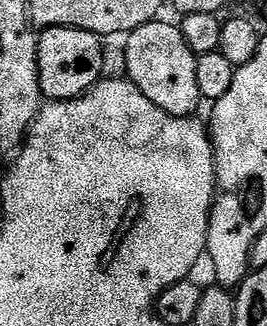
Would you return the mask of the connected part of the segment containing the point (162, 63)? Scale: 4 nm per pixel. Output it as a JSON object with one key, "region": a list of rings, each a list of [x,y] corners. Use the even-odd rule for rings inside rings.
{"region":[[[163,20],[148,22],[145,26],[127,35],[124,46],[124,66],[128,81],[132,82],[146,100],[158,104],[162,112],[173,114],[179,118],[195,115],[196,105],[202,99],[198,92],[198,72],[196,59],[198,55],[192,51],[190,44],[182,36],[179,25]]]}

